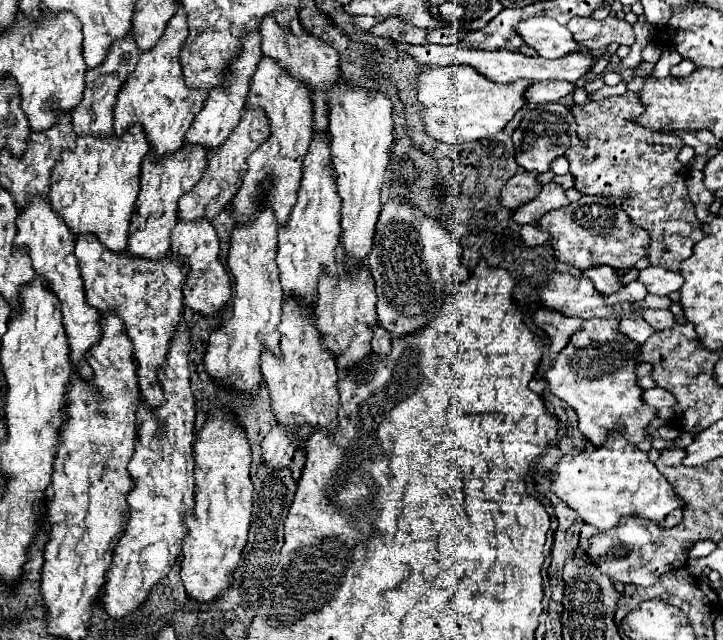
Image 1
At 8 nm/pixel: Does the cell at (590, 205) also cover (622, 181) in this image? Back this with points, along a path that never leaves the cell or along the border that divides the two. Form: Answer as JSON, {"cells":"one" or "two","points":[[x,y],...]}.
{"cells":"two","points":[[583,195],[610,198],[627,213],[628,219],[636,227],[644,228],[644,231],[647,231],[650,236],[647,257]]}

